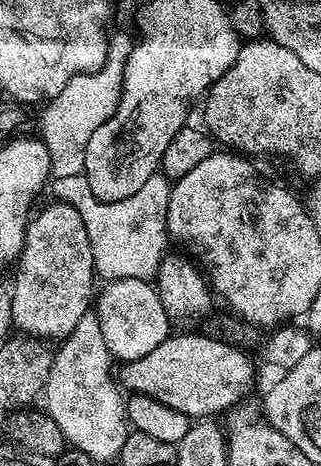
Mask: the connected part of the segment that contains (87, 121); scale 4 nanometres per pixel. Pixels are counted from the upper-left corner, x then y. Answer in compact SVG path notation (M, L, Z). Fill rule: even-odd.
M114 33L110 39L110 55L106 64L95 73L76 75L52 100L45 102L42 113L42 133L40 140L48 147L50 172L56 178L66 181L69 177L85 174L84 151L92 131L100 127L116 111L122 94L122 67L124 58L130 54L132 37L126 33Z

